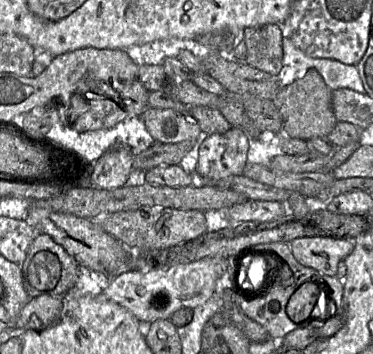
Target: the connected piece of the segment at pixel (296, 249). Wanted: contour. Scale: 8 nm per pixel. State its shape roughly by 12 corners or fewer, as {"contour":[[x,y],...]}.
{"contour":[[300,237],[301,265],[333,277],[355,239]]}

